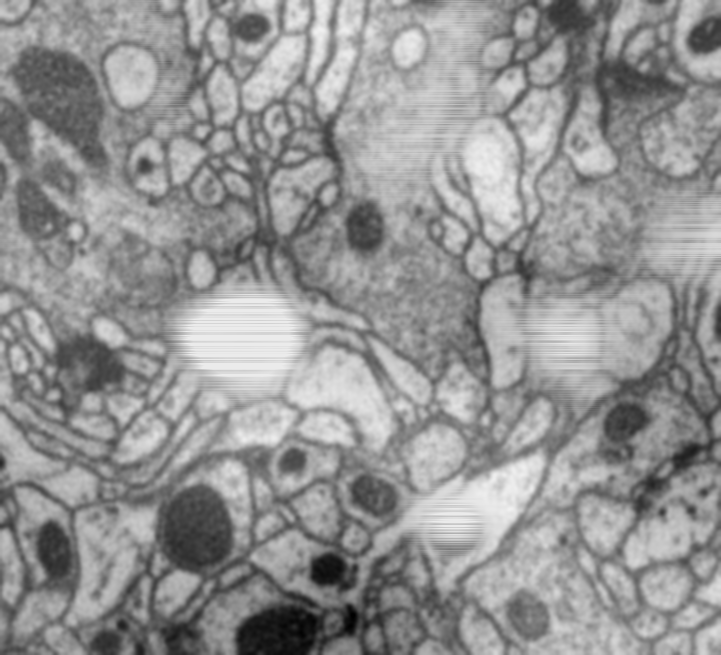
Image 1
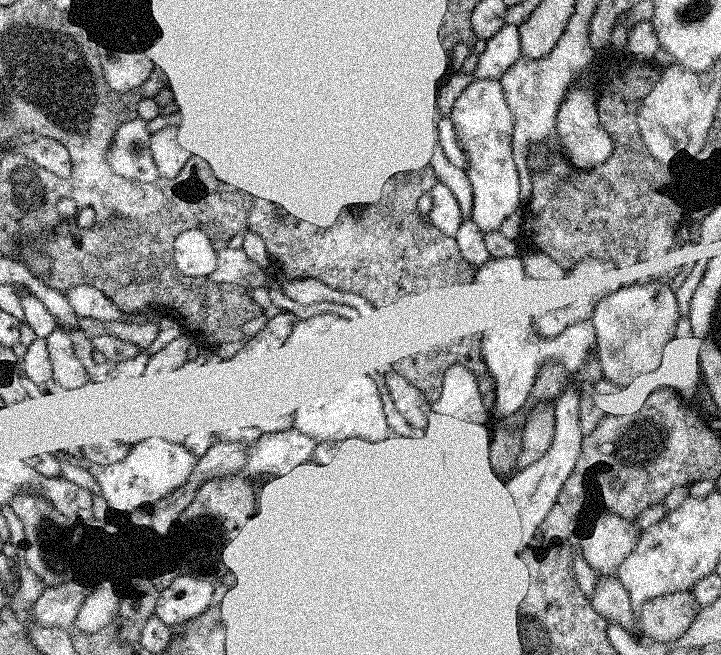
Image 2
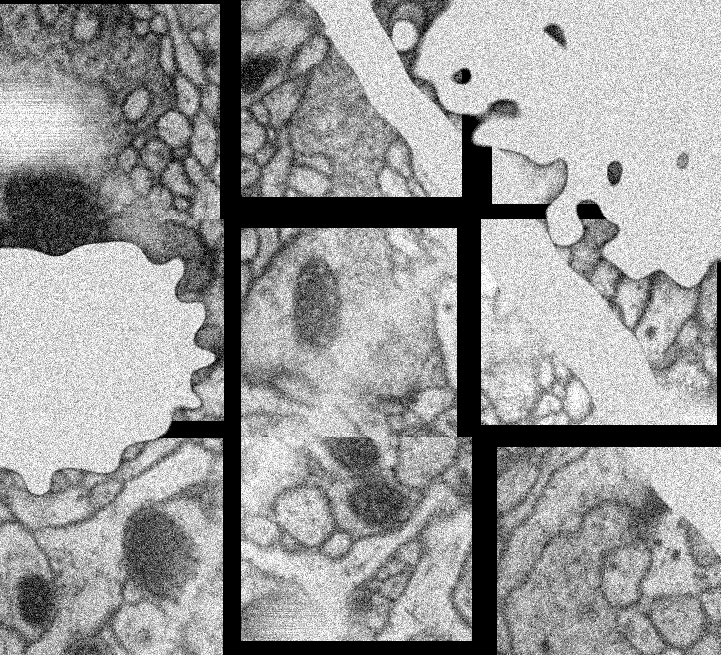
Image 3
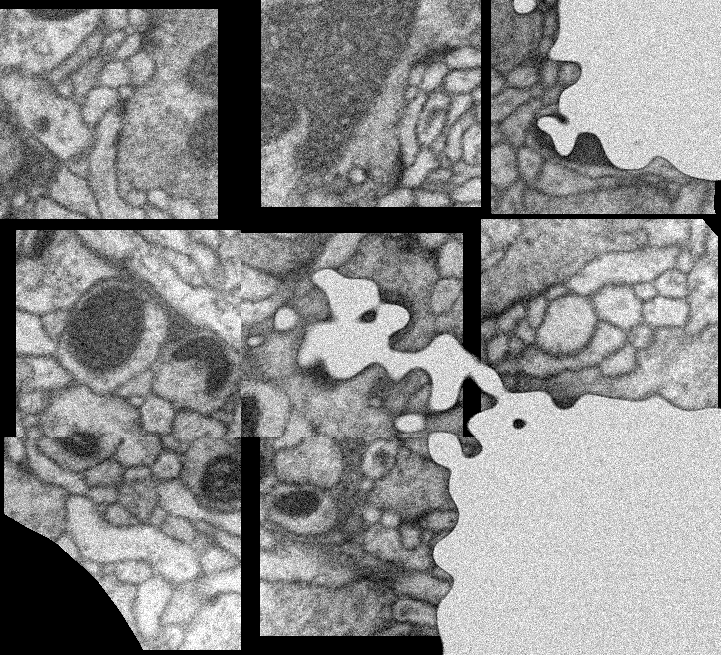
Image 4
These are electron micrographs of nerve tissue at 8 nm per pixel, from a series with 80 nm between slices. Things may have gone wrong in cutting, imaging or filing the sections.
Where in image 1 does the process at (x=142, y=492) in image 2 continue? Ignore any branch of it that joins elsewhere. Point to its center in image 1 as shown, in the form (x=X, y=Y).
(x=148, y=433)

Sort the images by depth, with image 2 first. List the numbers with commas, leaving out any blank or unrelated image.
2, 1, 3, 4

